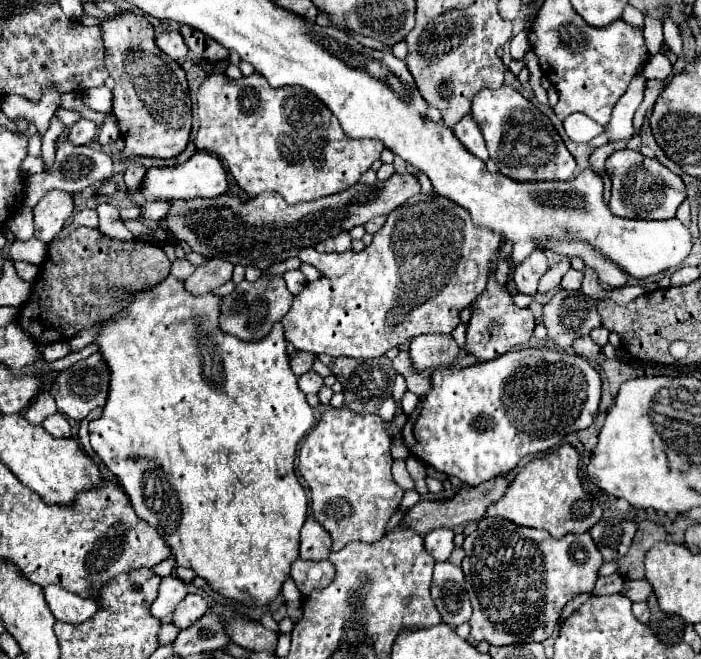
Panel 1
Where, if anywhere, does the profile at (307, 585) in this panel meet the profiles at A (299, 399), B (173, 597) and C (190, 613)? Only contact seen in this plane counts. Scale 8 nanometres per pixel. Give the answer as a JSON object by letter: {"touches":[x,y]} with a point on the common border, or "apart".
{"A":{"touches":[291,564]},"B":"apart","C":"apart"}

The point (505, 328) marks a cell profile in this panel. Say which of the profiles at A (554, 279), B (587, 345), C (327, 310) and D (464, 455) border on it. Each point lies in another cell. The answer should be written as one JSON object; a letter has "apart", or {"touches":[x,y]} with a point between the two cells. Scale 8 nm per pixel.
{"A":"apart","B":"apart","C":{"touches":[487,278]},"D":{"touches":[500,355]}}

